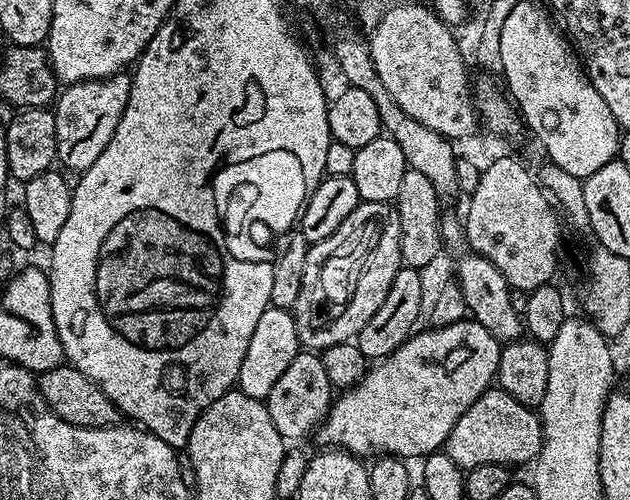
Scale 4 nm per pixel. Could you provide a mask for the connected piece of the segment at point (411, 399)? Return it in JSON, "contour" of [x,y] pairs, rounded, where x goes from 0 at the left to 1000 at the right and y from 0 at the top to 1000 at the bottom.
{"contour":[[[735,640],[714,646],[711,652],[687,650],[681,658],[673,662],[668,658],[665,664],[656,666],[654,674],[646,676],[624,708],[602,718],[560,772],[554,772],[544,784],[532,790],[527,814],[521,820],[521,830],[508,846],[498,868],[498,876],[510,884],[506,888],[510,894],[551,900],[552,906],[567,912],[579,912],[578,908],[590,908],[589,912],[625,908],[630,916],[656,920],[654,916],[663,914],[662,918],[665,918],[668,912],[690,908],[710,886],[714,872],[714,856],[721,856],[721,848],[727,848],[727,840],[733,834],[733,824],[740,824],[740,816],[746,816],[746,808],[752,808],[752,800],[759,800],[759,792],[770,788],[783,770],[787,738],[790,736],[790,720],[794,718],[795,686],[765,648],[754,640]]]}

